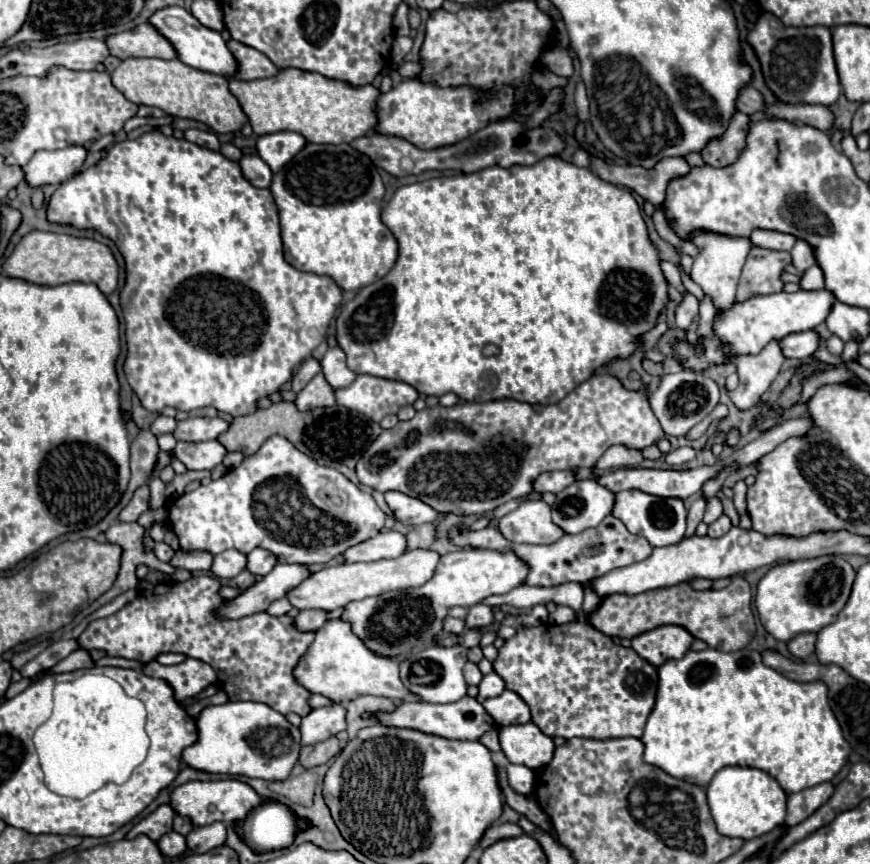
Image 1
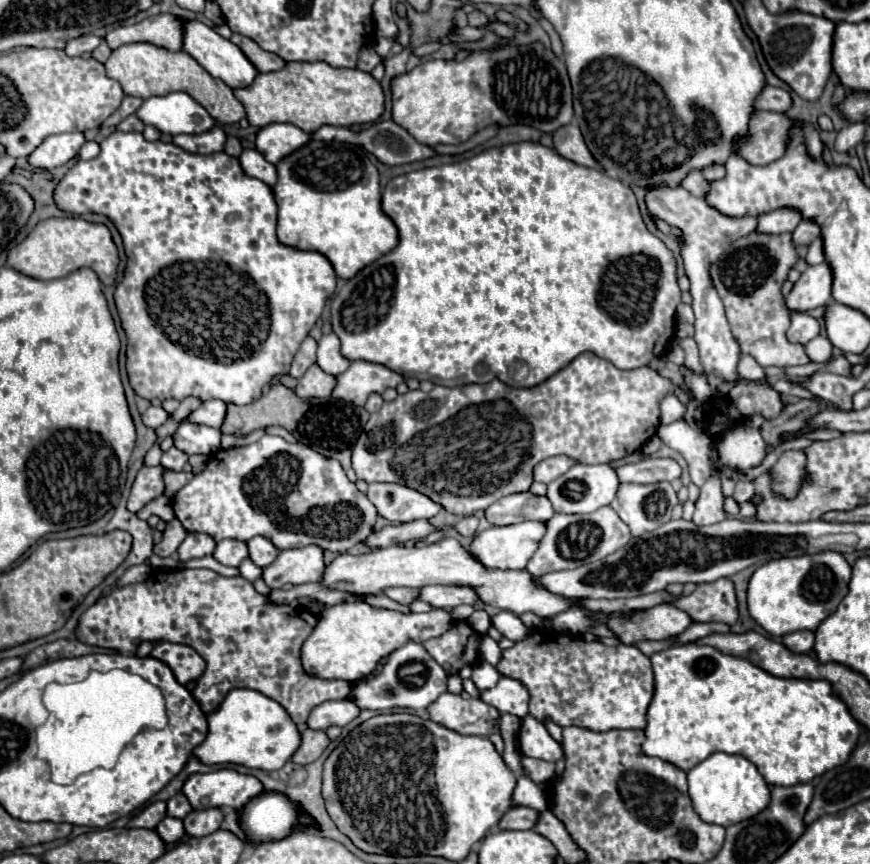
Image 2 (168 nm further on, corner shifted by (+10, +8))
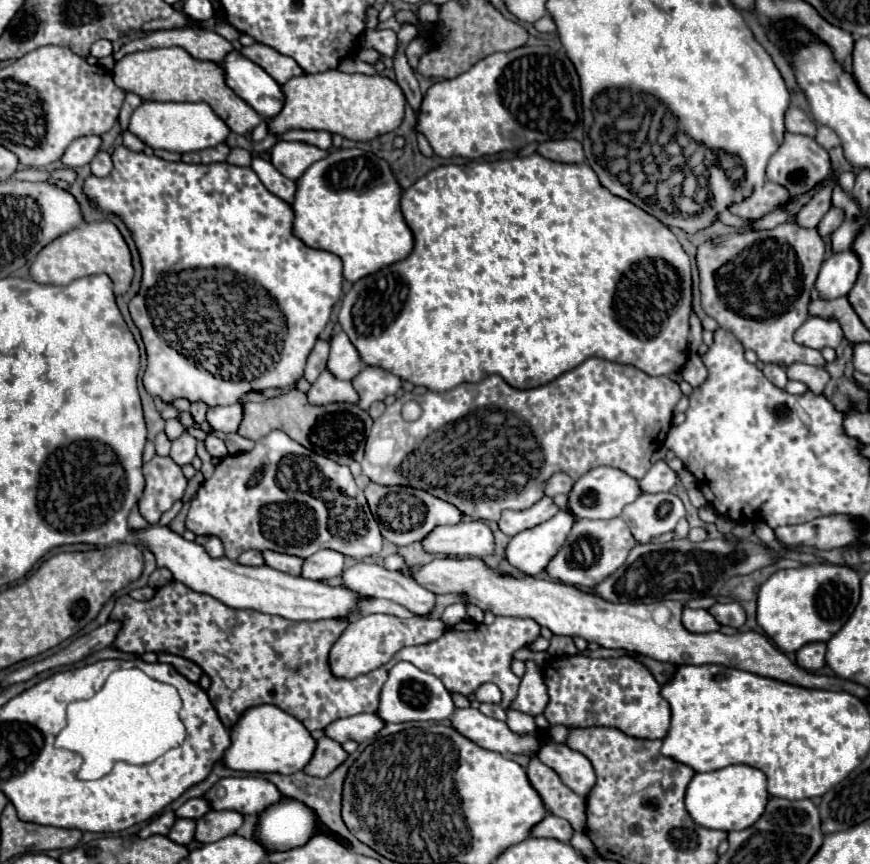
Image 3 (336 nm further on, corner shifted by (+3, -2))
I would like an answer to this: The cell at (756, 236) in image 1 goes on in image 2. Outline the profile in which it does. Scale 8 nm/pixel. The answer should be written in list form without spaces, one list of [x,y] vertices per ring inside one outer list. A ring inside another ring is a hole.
[[[776,209],[776,211],[770,211],[770,213],[758,217],[756,231],[770,233],[770,235],[782,235],[782,233],[790,233],[800,221],[802,221],[802,217],[798,211]]]

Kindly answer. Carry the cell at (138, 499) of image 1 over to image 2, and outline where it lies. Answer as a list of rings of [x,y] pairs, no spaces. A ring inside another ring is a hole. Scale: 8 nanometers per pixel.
[[[142,467],[136,475],[134,487],[128,497],[128,509],[136,513],[144,503],[152,501],[154,497],[164,493],[164,481],[162,481],[162,469],[160,467]]]

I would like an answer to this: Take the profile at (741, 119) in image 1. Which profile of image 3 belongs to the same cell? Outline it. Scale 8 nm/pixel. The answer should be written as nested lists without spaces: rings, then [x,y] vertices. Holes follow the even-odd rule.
[[[787,133],[783,145],[779,147],[779,151],[771,157],[771,163],[767,165],[767,179],[771,183],[785,187],[789,191],[789,201],[795,201],[799,195],[815,189],[821,181],[825,181],[829,171],[831,171],[829,153],[815,139]]]

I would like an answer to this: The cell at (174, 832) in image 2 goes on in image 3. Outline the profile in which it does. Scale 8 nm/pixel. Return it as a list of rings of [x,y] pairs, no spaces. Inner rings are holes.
[[[177,819],[169,831],[169,839],[181,845],[189,845],[195,837],[195,821],[193,819]]]

